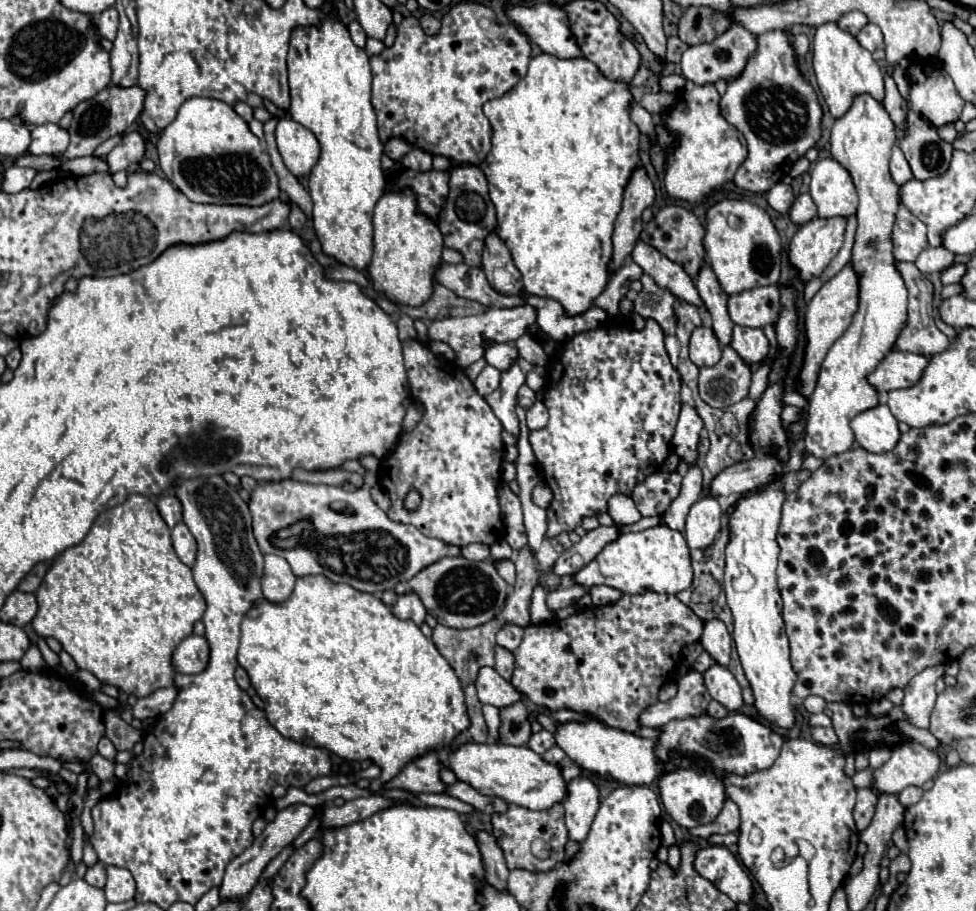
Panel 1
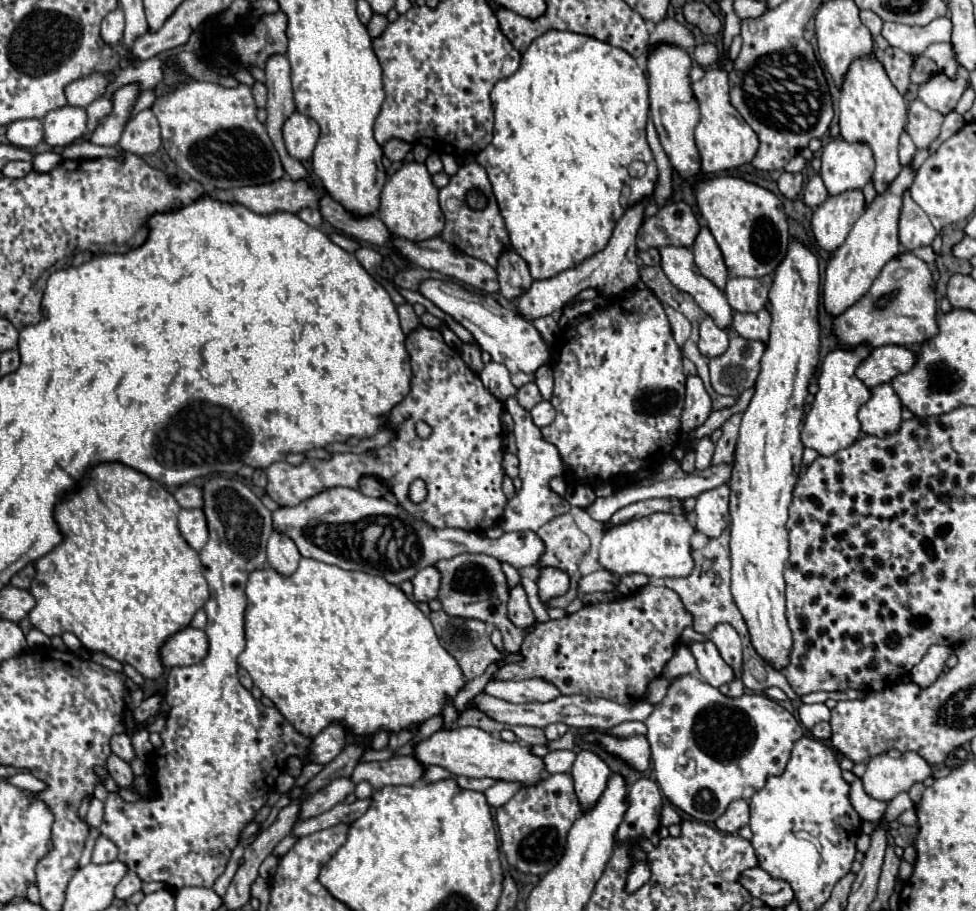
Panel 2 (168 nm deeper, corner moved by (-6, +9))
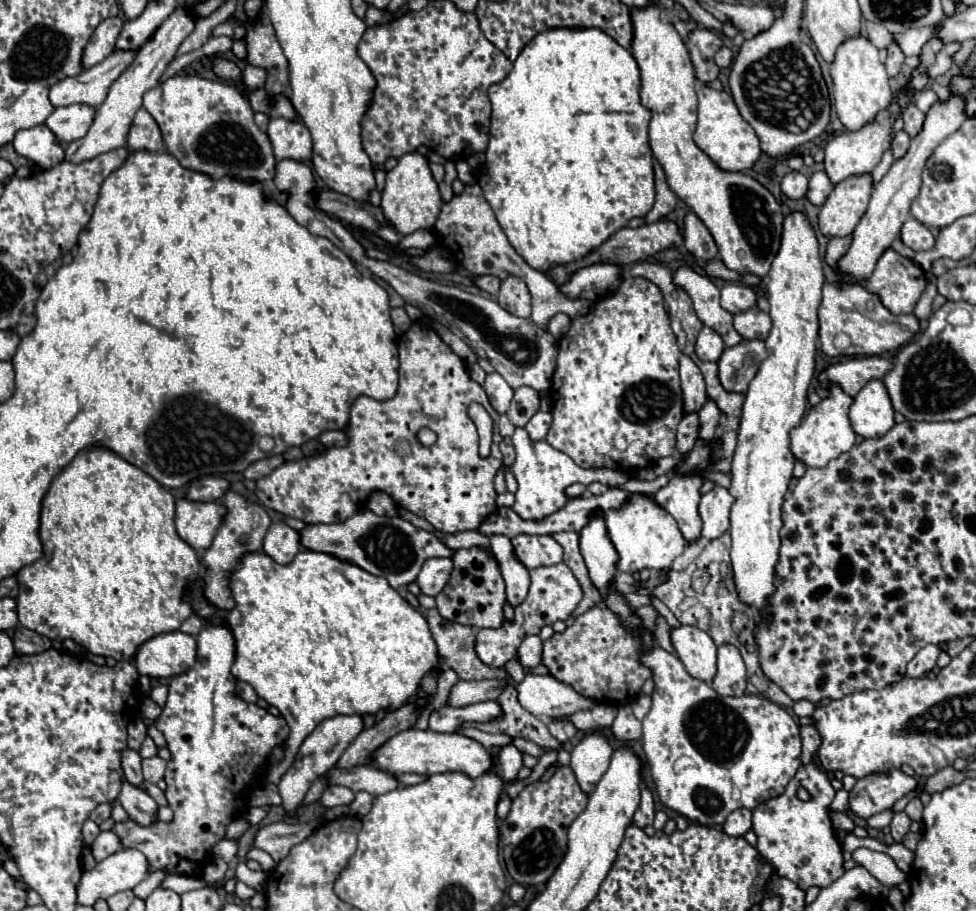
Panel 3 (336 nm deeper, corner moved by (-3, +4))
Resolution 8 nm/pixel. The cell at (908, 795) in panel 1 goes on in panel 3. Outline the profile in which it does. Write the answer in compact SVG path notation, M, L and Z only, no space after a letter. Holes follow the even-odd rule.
M918 796L912 798L912 800L908 802L908 806L906 806L904 812L910 816L910 820L920 822L920 820L922 820L922 802L920 802L920 798L918 798Z

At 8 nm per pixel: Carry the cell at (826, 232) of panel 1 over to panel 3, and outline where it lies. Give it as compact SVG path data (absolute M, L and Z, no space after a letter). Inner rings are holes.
M856 174L834 186L818 214L824 236L852 234L864 216L872 192L872 174Z

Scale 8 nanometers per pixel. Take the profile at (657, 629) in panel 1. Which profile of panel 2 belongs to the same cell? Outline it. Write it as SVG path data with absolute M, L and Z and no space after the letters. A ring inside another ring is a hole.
M649 583L633 595L585 605L563 619L535 621L533 633L527 631L521 645L523 661L505 665L493 677L513 681L539 677L555 685L563 695L577 693L633 703L631 699L645 697L649 681L661 675L683 629L691 625L693 615L685 609L681 597L665 585Z

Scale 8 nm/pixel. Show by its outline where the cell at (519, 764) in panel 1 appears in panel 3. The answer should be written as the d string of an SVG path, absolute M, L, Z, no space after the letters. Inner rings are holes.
M410 728L392 736L388 742L384 742L372 754L372 762L390 774L414 772L414 774L430 776L430 774L442 774L442 772L464 772L470 778L478 778L490 768L490 752L482 744L462 736L460 732L440 734L432 730Z

